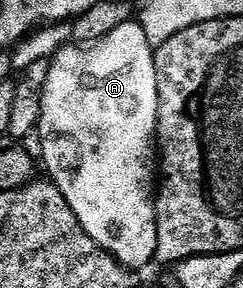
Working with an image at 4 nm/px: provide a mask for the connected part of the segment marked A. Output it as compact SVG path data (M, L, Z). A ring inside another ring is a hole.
M132 20L121 24L121 28L113 28L109 36L90 44L65 44L50 59L46 67L47 79L41 82L43 96L43 111L39 121L37 139L43 149L43 162L47 165L46 177L55 183L55 187L65 196L69 208L77 216L81 228L85 228L87 235L105 252L109 252L122 266L132 272L139 272L142 266L156 261L157 252L157 216L155 215L155 199L153 191L157 186L157 131L159 128L159 97L157 96L157 68L155 67L155 50L150 40L145 36L143 27L138 21Z

